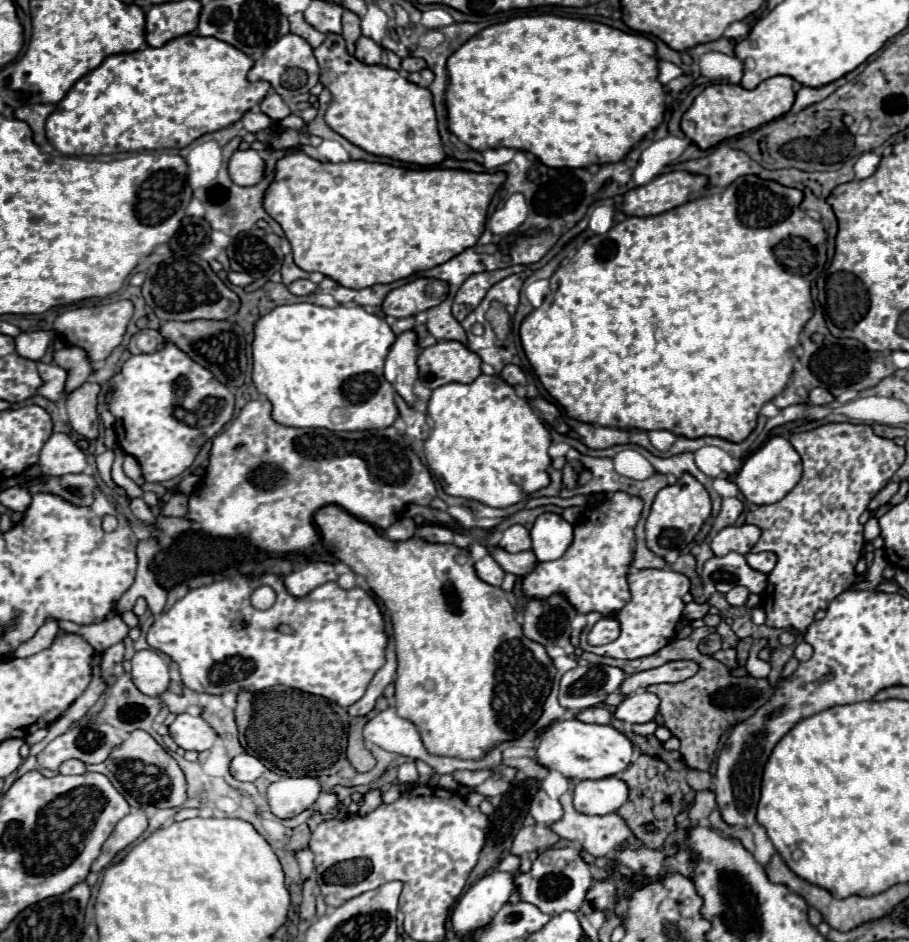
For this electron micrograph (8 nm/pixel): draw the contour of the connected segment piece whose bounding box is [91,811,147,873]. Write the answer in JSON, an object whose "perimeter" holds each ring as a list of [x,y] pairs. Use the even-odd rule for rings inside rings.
{"perimeter":[[[131,811],[129,815],[125,815],[125,817],[115,825],[113,833],[109,835],[109,839],[103,843],[101,855],[93,861],[91,871],[93,871],[93,873],[103,871],[103,869],[113,861],[113,857],[115,857],[119,851],[123,851],[127,845],[131,845],[145,829],[147,829],[147,817],[145,817],[143,813]]]}

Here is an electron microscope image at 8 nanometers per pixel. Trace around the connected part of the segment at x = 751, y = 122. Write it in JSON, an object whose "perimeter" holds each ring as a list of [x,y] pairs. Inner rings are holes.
{"perimeter":[[[777,75],[761,81],[755,89],[743,89],[741,85],[731,83],[715,83],[707,85],[693,101],[693,105],[685,111],[681,119],[683,133],[699,147],[713,149],[721,141],[757,129],[781,115],[785,115],[795,101],[793,79],[787,75]]]}

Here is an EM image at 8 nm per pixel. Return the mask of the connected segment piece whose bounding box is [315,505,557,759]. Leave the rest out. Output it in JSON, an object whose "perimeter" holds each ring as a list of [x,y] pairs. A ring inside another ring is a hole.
{"perimeter":[[[325,505],[315,513],[315,525],[321,531],[321,539],[323,545],[343,563],[347,563],[357,575],[363,575],[369,583],[369,589],[375,593],[377,599],[381,599],[385,603],[385,609],[391,617],[393,623],[393,637],[395,637],[395,651],[397,651],[397,677],[395,677],[395,711],[399,717],[411,721],[413,725],[417,725],[423,745],[431,755],[443,755],[443,757],[457,757],[457,759],[481,759],[485,757],[485,753],[489,753],[489,749],[497,747],[499,743],[505,741],[513,741],[519,739],[521,735],[525,735],[541,717],[543,713],[543,703],[547,699],[547,695],[551,693],[553,687],[553,677],[555,677],[555,665],[549,659],[547,651],[543,645],[537,645],[535,641],[529,641],[521,627],[515,621],[515,609],[511,607],[511,603],[507,601],[507,595],[503,593],[501,587],[493,587],[485,581],[481,581],[473,569],[473,559],[469,555],[469,551],[459,549],[455,545],[437,545],[437,543],[425,543],[417,537],[409,539],[409,541],[389,541],[385,537],[381,537],[369,523],[359,521],[357,517],[353,517],[351,513],[345,513],[345,509],[341,509],[339,505]]]}

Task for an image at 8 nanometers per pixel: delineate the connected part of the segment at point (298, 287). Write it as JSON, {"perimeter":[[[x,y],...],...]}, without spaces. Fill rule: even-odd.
{"perimeter":[[[297,279],[297,281],[293,281],[291,285],[289,285],[289,291],[293,293],[293,295],[309,295],[309,293],[313,293],[317,289],[317,285],[313,283],[313,281],[309,281],[309,279]]]}

